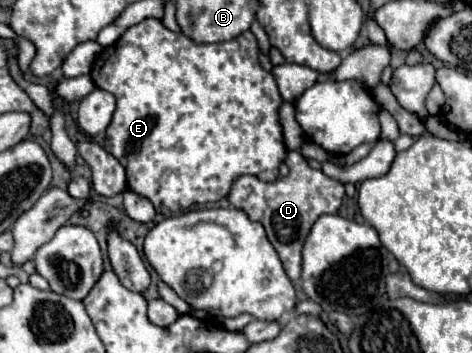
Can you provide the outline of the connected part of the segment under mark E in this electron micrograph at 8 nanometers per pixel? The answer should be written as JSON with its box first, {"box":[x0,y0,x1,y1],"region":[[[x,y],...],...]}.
{"box":[90,18,286,216],"region":[[[144,18],[144,22],[138,22],[136,26],[130,26],[120,40],[114,46],[108,46],[102,50],[102,54],[96,58],[94,68],[90,72],[94,84],[106,92],[112,92],[112,96],[116,98],[116,114],[106,130],[106,144],[104,150],[108,150],[108,154],[112,154],[126,170],[126,186],[128,190],[146,196],[158,214],[170,216],[170,212],[182,212],[188,210],[194,204],[206,204],[206,202],[218,202],[222,198],[226,198],[232,190],[232,182],[244,174],[252,174],[256,178],[260,178],[262,182],[276,182],[276,178],[280,178],[278,174],[278,166],[280,162],[284,162],[286,158],[286,146],[284,146],[284,138],[282,138],[282,126],[278,120],[278,110],[282,106],[282,98],[276,86],[276,80],[272,78],[270,72],[266,72],[260,66],[258,60],[258,44],[256,38],[250,30],[246,30],[244,34],[240,34],[238,38],[230,40],[230,42],[220,42],[220,44],[194,44],[190,38],[186,38],[180,32],[172,32],[168,30],[158,18]]]}

